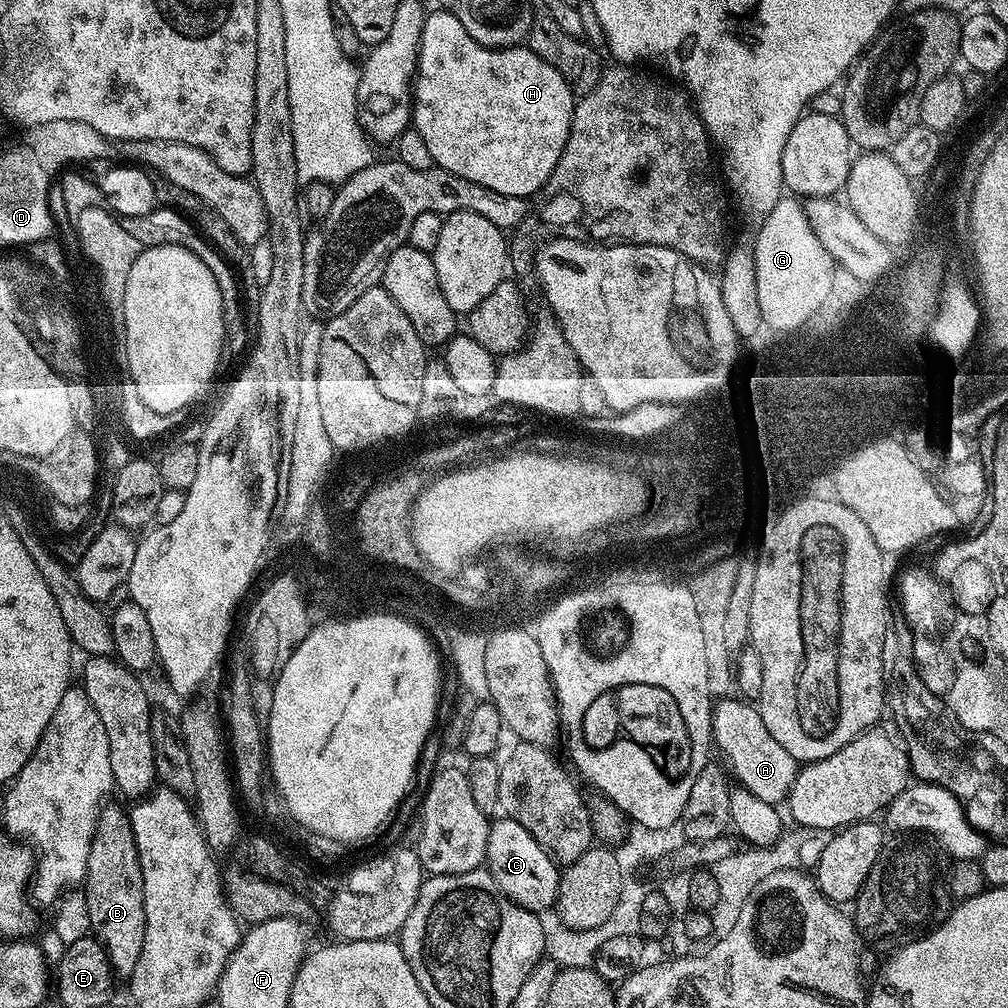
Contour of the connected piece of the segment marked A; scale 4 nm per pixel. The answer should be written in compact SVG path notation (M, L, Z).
M743 698L736 700L715 701L712 709L712 740L714 748L724 755L727 771L736 775L735 783L745 788L750 794L772 805L787 801L788 791L798 771L798 762L766 730L762 714L755 703Z

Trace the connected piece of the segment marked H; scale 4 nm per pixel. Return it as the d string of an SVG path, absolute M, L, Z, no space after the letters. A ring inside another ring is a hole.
M443 10L435 11L427 13L425 26L422 30L414 87L411 94L411 123L418 130L418 134L422 134L427 148L430 149L432 163L435 167L444 168L448 172L453 172L458 178L469 179L470 182L490 187L491 190L496 190L501 194L532 198L535 192L537 195L543 189L544 184L550 178L550 174L554 170L554 166L558 162L558 158L568 141L570 126L572 125L572 112L576 109L576 100L573 97L570 86L564 81L562 74L558 74L558 70L554 70L554 66L542 62L542 58L538 58L538 54L534 54L531 48L527 46L487 48L478 42L474 42L474 38L470 38L466 26L462 26L462 22L455 14ZM444 82L448 84L446 92L444 94L436 94L436 92L442 92L440 86Z

